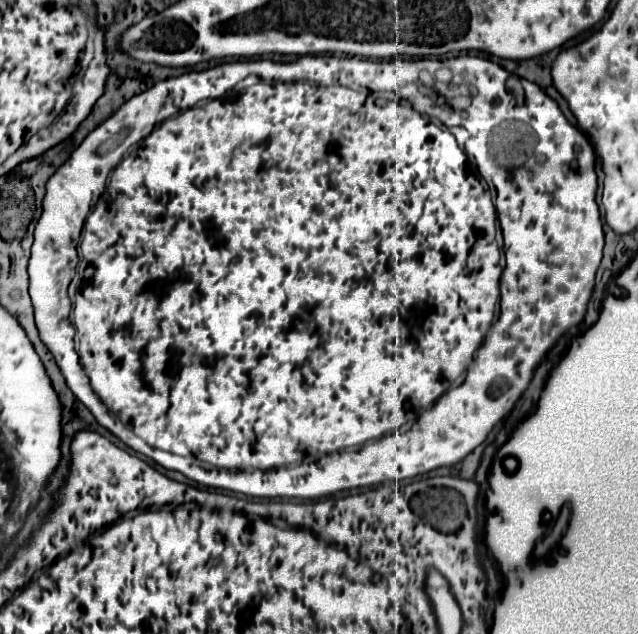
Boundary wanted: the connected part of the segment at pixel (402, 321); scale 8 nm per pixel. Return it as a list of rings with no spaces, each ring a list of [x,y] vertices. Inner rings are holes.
[[[462,54],[462,56],[456,56],[456,58],[446,58],[446,60],[426,60],[426,58],[424,58],[424,60],[406,60],[406,58],[394,58],[394,60],[378,60],[378,62],[374,62],[374,60],[362,60],[362,58],[337,58],[337,57],[334,57],[334,56],[331,56],[331,57],[328,57],[328,55],[319,55],[319,56],[315,56],[315,55],[307,55],[307,56],[302,56],[302,58],[298,58],[298,60],[294,60],[294,62],[288,62],[288,64],[282,64],[282,62],[274,62],[274,60],[244,60],[244,61],[236,61],[236,62],[232,62],[232,64],[220,64],[220,65],[217,65],[217,66],[214,66],[214,68],[208,68],[208,70],[202,70],[202,72],[188,72],[188,74],[182,74],[182,76],[176,76],[176,78],[168,78],[168,80],[162,80],[162,82],[158,82],[158,84],[154,84],[154,86],[152,86],[152,88],[148,88],[148,90],[146,90],[146,92],[140,92],[140,94],[136,94],[136,96],[132,96],[132,100],[126,100],[126,102],[124,102],[124,104],[122,104],[122,106],[120,106],[120,108],[118,108],[118,110],[116,110],[116,112],[114,112],[114,114],[112,114],[112,116],[110,116],[110,118],[108,118],[108,120],[104,120],[104,124],[100,124],[100,126],[96,126],[96,128],[94,128],[94,130],[92,130],[92,132],[90,132],[90,134],[88,134],[88,136],[86,136],[86,138],[84,138],[84,140],[82,140],[82,144],[80,144],[80,146],[78,146],[78,148],[76,148],[76,150],[74,150],[74,152],[72,152],[72,154],[70,154],[70,158],[68,158],[68,160],[66,160],[66,162],[64,162],[64,164],[62,164],[62,166],[60,166],[60,168],[58,168],[58,170],[56,170],[56,172],[54,172],[54,174],[52,174],[52,176],[50,176],[50,180],[48,180],[48,184],[46,184],[46,196],[44,196],[44,202],[42,202],[42,216],[40,216],[40,220],[38,220],[38,224],[36,224],[36,230],[34,230],[34,244],[32,244],[32,256],[30,256],[30,262],[28,262],[28,274],[30,274],[30,298],[32,298],[32,306],[34,306],[34,316],[36,316],[36,326],[38,326],[38,332],[40,332],[40,338],[42,338],[42,342],[44,342],[44,344],[46,344],[46,348],[48,348],[48,350],[50,350],[50,352],[52,352],[52,356],[54,356],[54,360],[56,360],[56,364],[58,364],[58,366],[60,366],[60,370],[62,370],[62,374],[64,374],[64,378],[66,378],[66,382],[68,382],[68,388],[70,388],[70,390],[72,390],[72,392],[74,392],[74,394],[76,394],[76,398],[78,398],[78,400],[80,400],[80,402],[82,402],[82,404],[84,404],[84,406],[86,406],[86,408],[88,408],[88,410],[90,410],[90,412],[92,412],[92,414],[94,414],[94,418],[96,418],[96,420],[98,420],[98,422],[100,422],[100,424],[102,424],[102,426],[104,426],[104,428],[108,428],[108,430],[110,430],[110,432],[112,432],[112,434],[114,434],[114,436],[118,436],[118,438],[120,438],[120,440],[122,440],[122,442],[124,442],[124,445],[125,445],[125,446],[127,446],[127,448],[130,448],[130,449],[131,449],[131,450],[133,450],[133,451],[134,451],[134,452],[135,452],[135,453],[137,453],[137,454],[139,454],[139,455],[141,455],[141,456],[143,456],[143,457],[146,457],[146,458],[152,458],[152,460],[154,460],[154,462],[156,462],[156,464],[160,464],[160,466],[164,466],[164,468],[166,468],[166,470],[176,470],[176,472],[182,472],[182,474],[184,474],[184,476],[186,476],[186,478],[190,478],[190,480],[194,480],[194,482],[198,482],[198,484],[202,484],[202,486],[210,486],[210,488],[222,488],[222,490],[230,490],[230,491],[232,491],[232,492],[236,492],[236,493],[240,493],[240,494],[244,494],[244,495],[246,495],[246,496],[254,496],[254,498],[304,498],[304,500],[314,500],[314,498],[322,498],[322,496],[330,496],[330,494],[334,494],[334,492],[340,492],[340,490],[351,490],[351,489],[352,489],[352,488],[362,488],[362,486],[375,486],[375,485],[379,485],[379,484],[382,484],[382,483],[385,483],[385,482],[390,482],[390,480],[394,480],[394,482],[400,482],[400,480],[406,480],[406,478],[414,478],[414,476],[418,476],[418,474],[424,474],[424,472],[430,472],[430,470],[434,470],[434,468],[440,468],[440,466],[452,466],[452,464],[456,464],[456,462],[460,462],[460,460],[462,460],[462,458],[464,458],[464,456],[466,456],[466,454],[470,454],[470,452],[472,452],[472,450],[474,450],[474,448],[476,448],[476,446],[478,446],[478,444],[482,444],[482,442],[484,442],[484,440],[486,440],[486,436],[488,436],[488,432],[490,432],[490,430],[492,430],[492,428],[494,428],[494,424],[496,424],[496,422],[498,422],[498,420],[502,420],[502,418],[504,418],[504,416],[506,416],[506,414],[508,414],[508,412],[510,412],[510,410],[512,410],[512,406],[514,406],[514,402],[516,402],[516,400],[518,400],[518,398],[520,398],[520,394],[522,394],[522,390],[524,390],[524,388],[526,388],[526,386],[528,386],[528,382],[530,382],[530,378],[532,378],[532,372],[534,372],[534,368],[536,368],[536,366],[538,366],[538,362],[540,362],[540,360],[542,360],[542,356],[544,356],[544,354],[546,354],[546,352],[548,352],[548,348],[550,348],[550,346],[554,346],[554,342],[556,342],[556,340],[558,340],[558,338],[560,338],[560,336],[562,336],[562,334],[564,334],[564,330],[568,330],[568,328],[572,328],[572,326],[576,326],[576,324],[578,324],[578,322],[580,322],[580,320],[582,320],[582,318],[584,318],[584,312],[586,312],[586,306],[588,306],[588,300],[590,300],[590,296],[592,296],[592,288],[594,288],[594,276],[596,276],[596,270],[598,270],[598,266],[600,266],[600,260],[602,260],[602,248],[604,248],[604,232],[602,232],[602,222],[600,222],[600,212],[598,212],[598,204],[596,204],[596,186],[598,186],[598,176],[596,176],[596,168],[594,168],[594,150],[592,150],[592,146],[590,146],[590,142],[588,142],[588,138],[586,138],[586,136],[584,136],[584,134],[582,134],[582,132],[580,132],[580,130],[576,130],[576,128],[574,128],[574,126],[570,126],[570,124],[568,124],[568,120],[566,120],[566,118],[564,118],[564,114],[562,114],[562,110],[560,110],[560,108],[558,108],[558,104],[556,104],[556,102],[554,102],[554,100],[552,100],[552,98],[550,98],[550,96],[548,96],[548,94],[546,94],[546,92],[544,92],[544,90],[542,90],[542,88],[540,88],[540,86],[538,86],[538,84],[534,84],[534,82],[530,82],[530,80],[526,80],[526,78],[520,78],[520,84],[522,84],[522,96],[524,96],[524,98],[522,98],[522,102],[518,102],[518,104],[516,104],[516,96],[514,96],[514,94],[512,94],[512,92],[510,92],[510,90],[508,90],[508,80],[510,80],[510,78],[512,78],[512,76],[514,76],[514,74],[510,74],[510,72],[506,72],[506,70],[504,70],[504,68],[502,68],[502,66],[498,66],[498,64],[496,64],[496,62],[490,62],[490,60],[488,60],[488,58],[482,58],[482,56],[472,56],[472,54]],[[250,74],[254,74],[254,76],[260,76],[260,78],[264,78],[264,80],[274,80],[274,82],[260,82],[260,84],[254,84],[254,86],[250,86],[250,88],[244,88],[244,90],[236,90],[236,86],[238,86],[238,82],[240,82],[240,80],[244,80],[244,78],[246,78],[246,76],[250,76]],[[526,124],[528,124],[528,126],[530,126],[530,128],[532,128],[532,130],[534,130],[534,132],[536,132],[536,136],[538,136],[538,144],[536,144],[536,148],[534,148],[534,156],[526,156],[526,154],[530,154],[530,130],[528,130],[528,126],[526,126]],[[504,156],[524,156],[524,158],[526,158],[526,160],[516,160],[516,168],[512,168],[512,166],[514,166],[514,160],[506,160],[506,158],[504,158]],[[484,180],[488,180],[488,182],[492,182],[492,184],[494,184],[494,186],[496,186],[496,194],[498,194],[498,196],[496,196],[496,206],[495,206],[495,204],[494,204],[494,202],[493,202],[493,199],[492,199],[492,196],[491,196],[491,193],[490,193],[490,190],[486,190],[486,182],[484,182]],[[496,210],[498,210],[498,222],[500,222],[500,228],[502,228],[502,234],[504,234],[504,254],[506,254],[506,268],[504,268],[504,272],[502,272],[502,268],[501,268],[501,267],[500,267],[500,265],[499,265],[499,260],[500,260],[500,254],[501,254],[501,250],[500,250],[500,248],[499,248],[499,246],[498,246],[498,244],[497,244],[497,242],[496,242],[496,238],[495,238],[495,236],[496,236],[496,223],[497,223],[497,211],[496,211]],[[80,236],[82,236],[82,240],[80,240],[80,250],[82,250],[82,254],[84,254],[84,256],[82,256],[82,258],[84,258],[84,260],[82,260],[82,264],[80,264],[80,266],[78,266],[78,252],[77,252],[77,244],[78,244],[78,241],[79,241],[79,239],[80,239]],[[77,266],[78,266],[78,272],[80,272],[80,278],[82,278],[82,282],[86,282],[86,284],[84,284],[84,288],[82,288],[82,290],[80,290],[80,292],[78,292],[78,296],[76,296],[76,304],[74,304],[74,324],[72,324],[72,322],[71,322],[71,320],[70,320],[70,314],[71,314],[71,310],[72,310],[72,303],[71,303],[71,300],[70,300],[70,298],[68,298],[68,286],[70,286],[70,282],[72,282],[72,279],[73,279],[73,278],[74,278],[74,276],[75,276],[75,274],[76,274],[76,267],[77,267]],[[499,295],[500,295],[500,296],[502,296],[502,298],[500,298],[500,316],[498,316],[498,320],[496,320],[496,322],[494,322],[494,324],[492,324],[492,320],[493,320],[493,317],[494,317],[494,311],[495,311],[495,304],[496,304],[496,303],[497,303],[497,301],[498,301],[498,298],[499,298]],[[72,336],[74,336],[74,338],[76,338],[76,336],[78,336],[78,340],[80,340],[80,350],[76,350],[76,348],[74,348],[74,340],[72,340]],[[466,368],[468,368],[468,374],[466,374],[466,378],[464,378],[464,382],[462,382],[462,384],[460,384],[460,386],[456,386],[456,388],[454,388],[454,390],[452,390],[452,386],[454,386],[454,382],[456,382],[456,380],[458,380],[458,378],[460,378],[460,374],[462,374],[462,372],[464,372],[464,370],[466,370]]]

